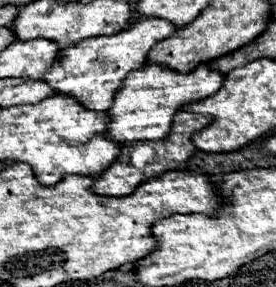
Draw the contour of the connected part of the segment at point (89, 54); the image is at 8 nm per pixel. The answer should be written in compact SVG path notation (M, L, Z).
M139 19L131 29L125 29L111 37L93 37L85 39L73 47L59 49L57 61L53 63L53 69L45 73L43 81L59 93L69 95L77 103L81 103L85 109L91 111L107 111L113 105L113 97L117 89L121 87L127 73L141 69L145 65L145 57L149 49L157 43L169 37L175 31L175 25L171 25L165 19Z

